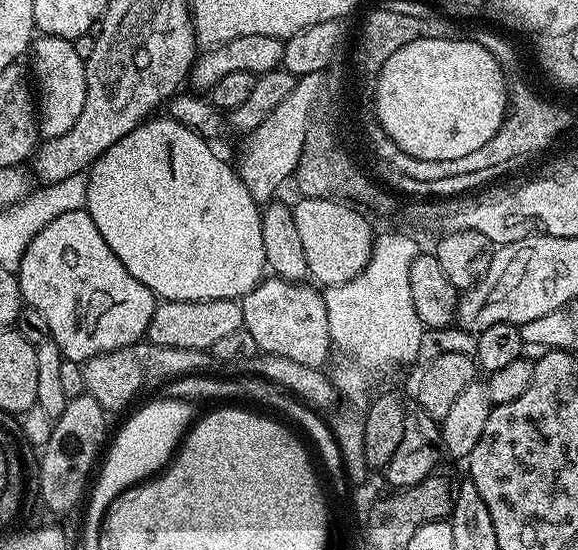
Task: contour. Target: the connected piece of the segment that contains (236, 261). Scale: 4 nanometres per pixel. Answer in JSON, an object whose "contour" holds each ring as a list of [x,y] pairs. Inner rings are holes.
{"contour":[[[170,116],[152,117],[144,121],[133,132],[129,132],[117,144],[103,153],[95,165],[91,167],[87,174],[87,204],[86,211],[90,214],[93,224],[97,224],[97,232],[105,236],[105,244],[113,248],[117,260],[125,264],[134,278],[141,280],[160,299],[169,302],[204,302],[205,300],[225,300],[226,298],[242,299],[243,295],[255,286],[258,286],[265,277],[268,269],[267,256],[265,254],[265,240],[263,239],[263,215],[260,203],[255,201],[249,188],[245,186],[234,169],[231,170],[210,150],[208,139],[203,135],[195,133],[187,126],[176,122]]]}

